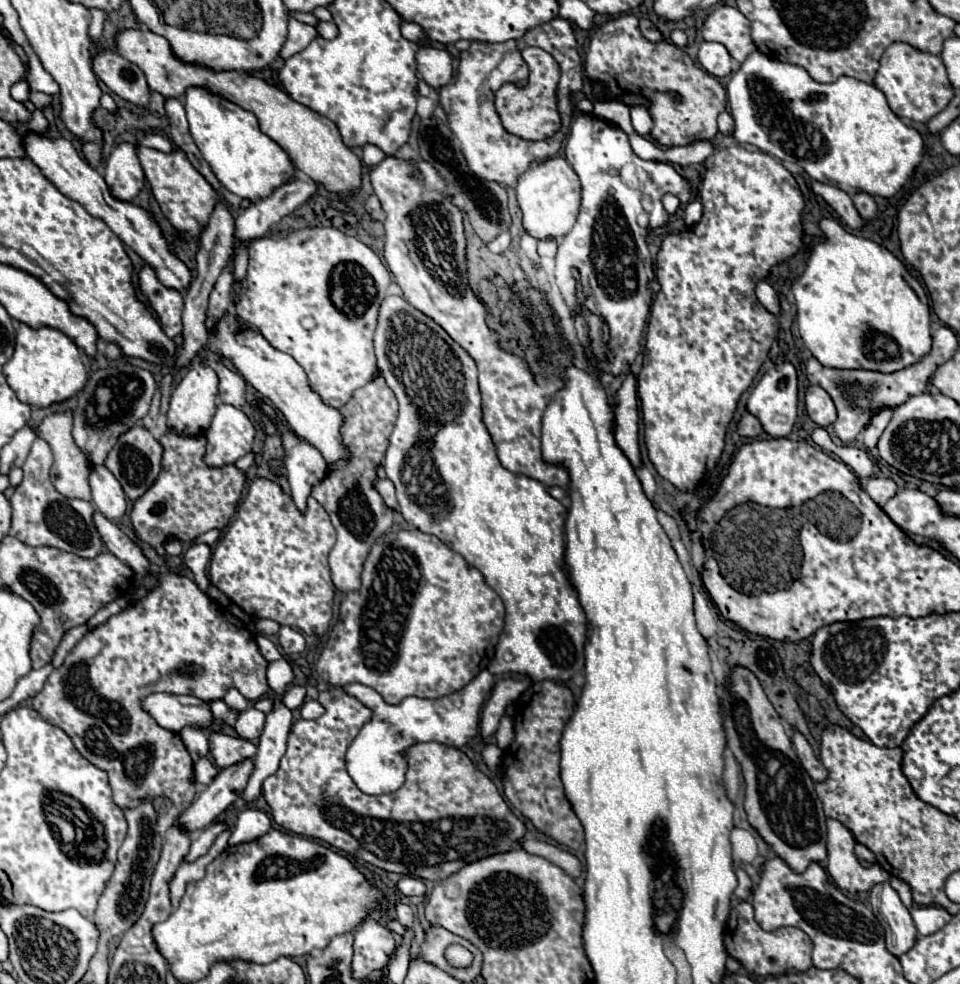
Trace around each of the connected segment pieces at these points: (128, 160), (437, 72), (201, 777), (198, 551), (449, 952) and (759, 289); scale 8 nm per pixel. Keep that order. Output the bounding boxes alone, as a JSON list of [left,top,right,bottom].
[[104,144,144,200],[416,42,452,90],[196,762,218,784],[184,544,210,592],[446,944,474,968],[756,280,780,314]]

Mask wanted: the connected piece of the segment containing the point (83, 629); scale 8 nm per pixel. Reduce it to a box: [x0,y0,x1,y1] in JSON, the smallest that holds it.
[52,624,88,668]

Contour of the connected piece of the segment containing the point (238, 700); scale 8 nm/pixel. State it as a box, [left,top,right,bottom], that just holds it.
[224,688,248,710]

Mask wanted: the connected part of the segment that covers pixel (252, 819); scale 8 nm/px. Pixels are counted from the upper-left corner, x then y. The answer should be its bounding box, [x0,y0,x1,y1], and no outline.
[228,808,272,846]

